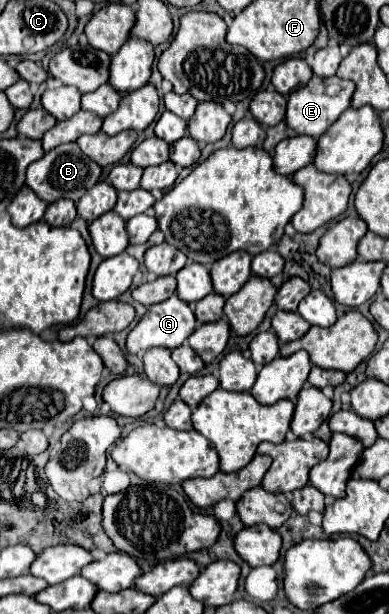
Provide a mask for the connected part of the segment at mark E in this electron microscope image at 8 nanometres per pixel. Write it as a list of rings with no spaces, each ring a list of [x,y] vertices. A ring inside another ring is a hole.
[[[312,76],[308,84],[304,84],[302,88],[290,94],[288,110],[286,110],[286,124],[296,134],[308,134],[312,138],[318,138],[350,106],[352,94],[354,94],[354,84],[350,80],[342,80],[338,76],[330,76],[330,78]]]

